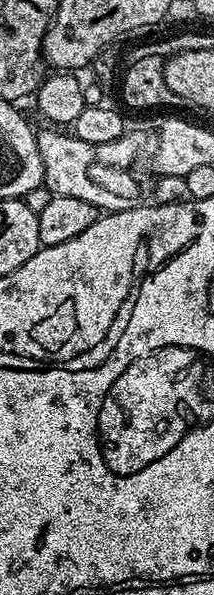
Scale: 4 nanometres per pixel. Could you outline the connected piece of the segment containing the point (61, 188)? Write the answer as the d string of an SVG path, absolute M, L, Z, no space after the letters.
M60 128L40 130L36 135L38 152L42 156L44 169L44 185L56 196L74 196L74 200L86 200L86 204L94 204L97 211L111 212L114 210L129 210L145 201L144 193L149 193L150 180L144 171L144 142L136 134L125 132L120 138L109 143L87 143L77 138L72 132Z

